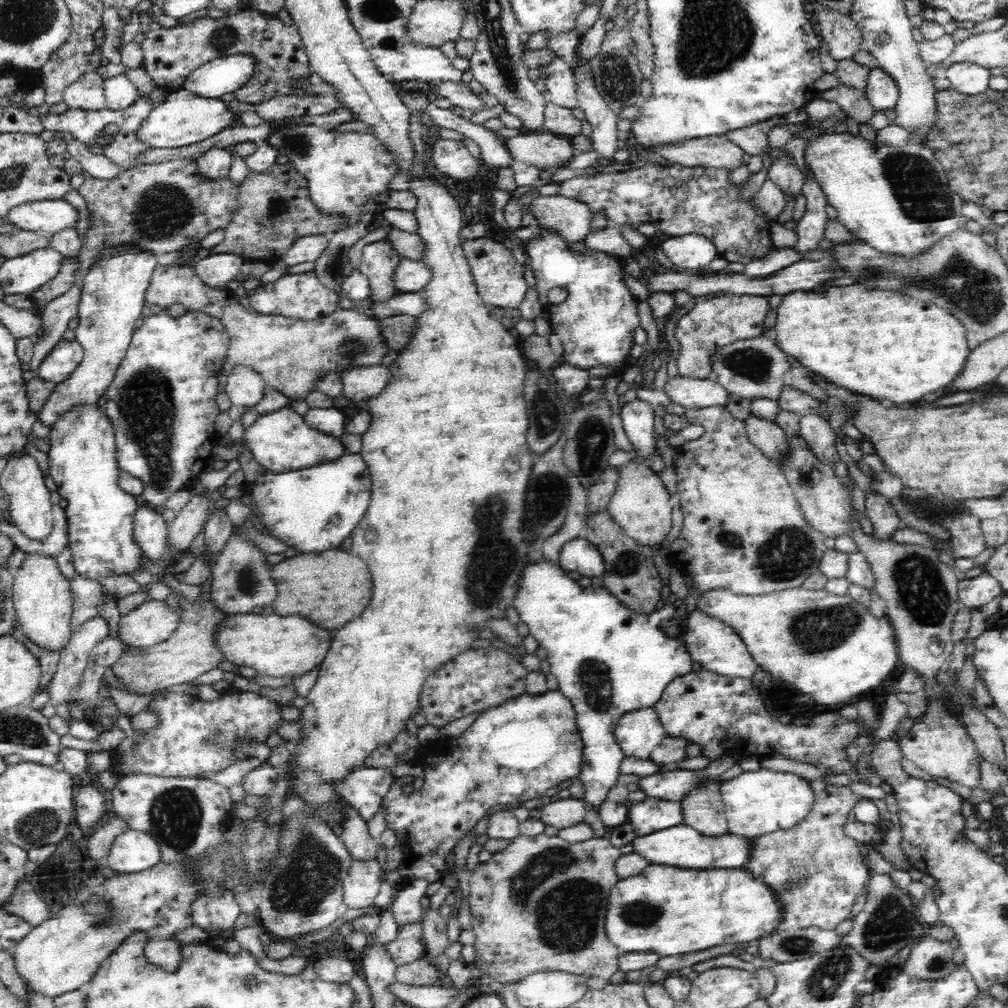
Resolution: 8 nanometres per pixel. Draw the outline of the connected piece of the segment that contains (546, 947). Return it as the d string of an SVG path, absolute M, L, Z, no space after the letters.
M545 833L536 837L516 836L502 852L496 852L488 862L479 863L470 876L470 896L468 903L474 917L473 932L476 936L474 942L473 964L478 967L480 974L488 974L491 980L508 983L513 986L524 975L533 971L561 970L570 974L577 974L587 978L588 989L601 989L609 983L610 977L618 971L618 957L621 955L618 948L609 940L606 931L606 914L608 912L609 896L618 882L621 880L616 873L616 862L623 856L619 848L612 846L606 838L592 838L585 842L574 844L566 842L560 836L547 836Z

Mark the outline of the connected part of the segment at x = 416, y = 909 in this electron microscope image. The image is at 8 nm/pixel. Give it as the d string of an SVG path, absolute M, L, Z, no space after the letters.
M425 878L410 881L400 888L392 904L392 918L399 928L422 920L420 899L430 883Z

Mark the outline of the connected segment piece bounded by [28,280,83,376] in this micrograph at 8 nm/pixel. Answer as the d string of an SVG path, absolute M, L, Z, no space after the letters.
M82 280L76 282L76 286L68 290L64 296L52 300L46 308L42 309L40 323L42 323L43 335L39 337L39 342L35 344L34 354L28 365L30 366L30 371L34 372L34 376L39 371L44 358L48 356L48 352L52 351L52 348L63 340L63 335L68 328L68 324L70 324L70 319L76 317L80 287L82 285Z

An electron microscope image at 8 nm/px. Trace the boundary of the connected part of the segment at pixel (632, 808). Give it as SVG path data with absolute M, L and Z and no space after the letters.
M646 798L644 802L628 803L628 820L634 836L641 838L683 824L680 802Z

